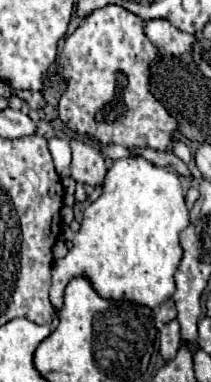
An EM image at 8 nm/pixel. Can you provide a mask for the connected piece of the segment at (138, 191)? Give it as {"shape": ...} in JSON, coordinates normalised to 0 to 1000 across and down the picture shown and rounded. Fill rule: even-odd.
{"shape":[[[673,408],[540,419],[540,429],[512,440],[493,461],[474,518],[398,550],[398,576],[379,602],[351,610],[318,605],[313,586],[289,594],[294,623],[336,631],[351,644],[294,681],[256,686],[237,791],[256,796],[256,806],[284,812],[313,743],[351,723],[389,717],[436,738],[436,749],[483,780],[616,785],[645,796],[682,796],[701,806],[758,801],[777,785],[796,785],[825,770],[825,712],[872,660],[853,644],[853,607],[891,586],[900,586],[900,550],[882,539],[863,482],[834,450],[796,440],[758,440]]]}

